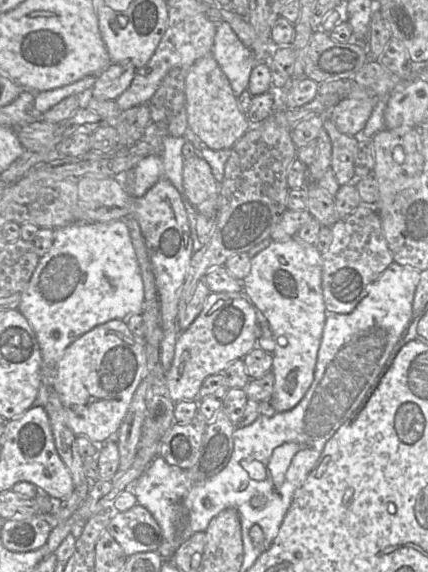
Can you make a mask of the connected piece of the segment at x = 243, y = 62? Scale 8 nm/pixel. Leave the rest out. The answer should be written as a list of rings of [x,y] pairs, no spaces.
[[[227,22],[217,24],[212,55],[238,98],[248,89],[251,72],[260,62]]]

